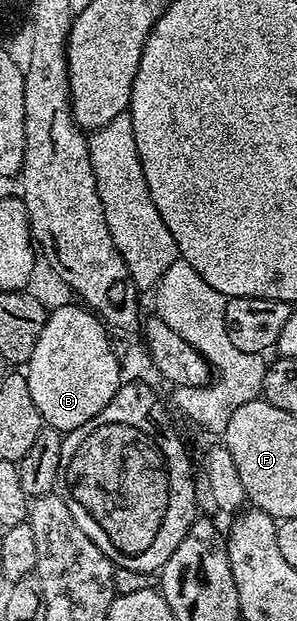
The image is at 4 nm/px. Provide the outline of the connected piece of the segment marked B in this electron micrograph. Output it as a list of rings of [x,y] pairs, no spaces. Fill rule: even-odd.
[[[65,304],[46,315],[43,334],[27,365],[31,398],[35,398],[42,421],[62,434],[95,418],[123,383],[106,325],[88,307],[81,307]]]

